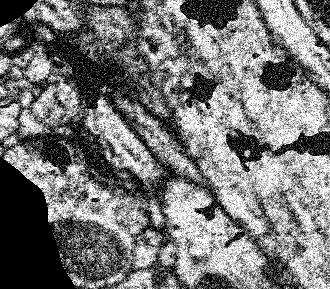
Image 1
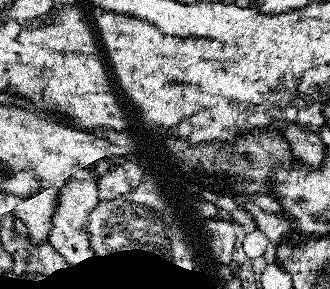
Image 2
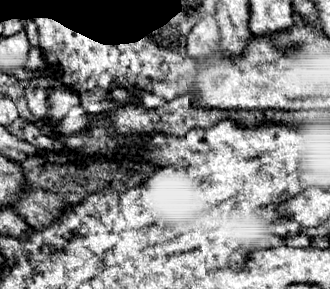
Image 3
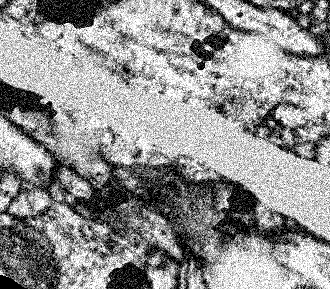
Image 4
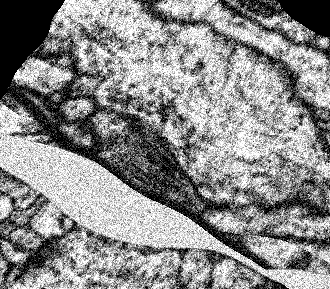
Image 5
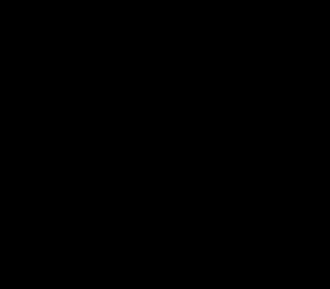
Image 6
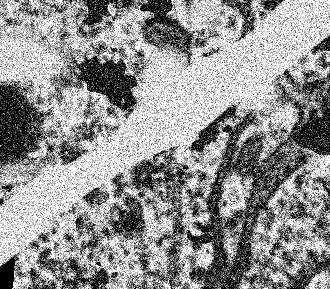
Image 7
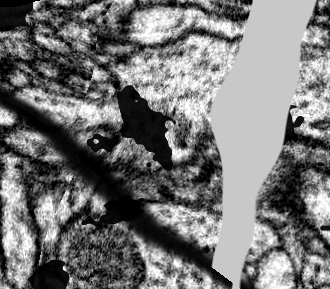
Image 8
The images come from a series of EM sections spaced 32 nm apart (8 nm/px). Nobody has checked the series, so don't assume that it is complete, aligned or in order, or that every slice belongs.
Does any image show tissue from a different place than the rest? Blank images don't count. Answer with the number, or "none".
7

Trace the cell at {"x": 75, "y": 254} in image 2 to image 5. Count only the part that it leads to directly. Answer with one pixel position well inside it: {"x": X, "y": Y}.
{"x": 232, "y": 279}

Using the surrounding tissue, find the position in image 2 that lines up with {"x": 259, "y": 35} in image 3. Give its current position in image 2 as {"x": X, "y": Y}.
{"x": 12, "y": 194}

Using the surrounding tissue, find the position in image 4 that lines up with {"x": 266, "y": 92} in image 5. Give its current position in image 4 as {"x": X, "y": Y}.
{"x": 173, "y": 18}

